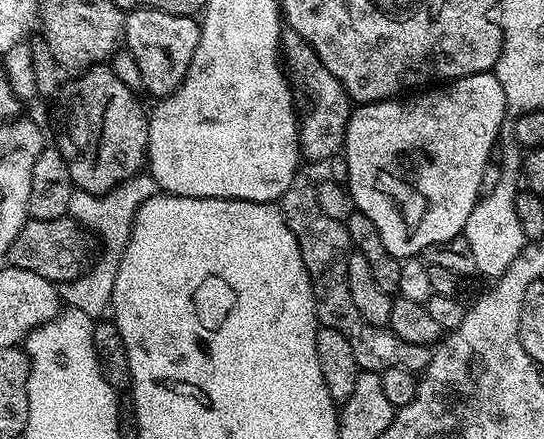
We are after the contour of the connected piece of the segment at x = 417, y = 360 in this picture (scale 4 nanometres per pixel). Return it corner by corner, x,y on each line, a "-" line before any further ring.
296,178
292,186
288,186
282,195
280,207
283,218
288,222
288,230
292,230
300,246
304,266
310,275
319,325
336,330
348,338
361,371
380,374
384,370
403,368
415,374
425,372
432,355
427,345
404,342
389,327
369,324
364,314
356,310
356,302
352,302
352,290
348,290
348,258
352,251
348,230
343,221
328,218
328,214
320,210
318,184
302,179

